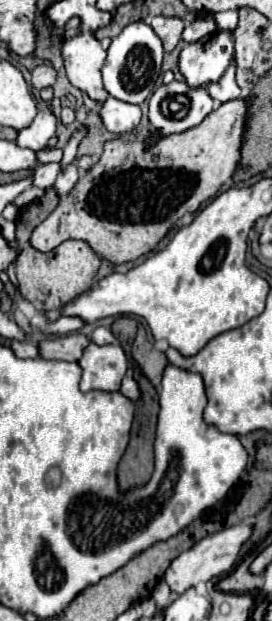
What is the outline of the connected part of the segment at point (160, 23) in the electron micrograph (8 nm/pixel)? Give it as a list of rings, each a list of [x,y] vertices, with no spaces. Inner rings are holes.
[[[154,16],[150,20],[150,26],[154,28],[154,32],[158,34],[158,38],[164,44],[166,52],[172,52],[176,48],[176,44],[182,40],[182,30],[184,30],[184,22],[180,18],[166,18],[166,16]]]

